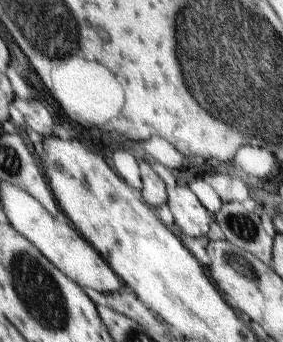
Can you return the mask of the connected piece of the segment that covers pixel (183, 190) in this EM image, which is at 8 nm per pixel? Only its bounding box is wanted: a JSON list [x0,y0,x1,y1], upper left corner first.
[167,187,212,238]

